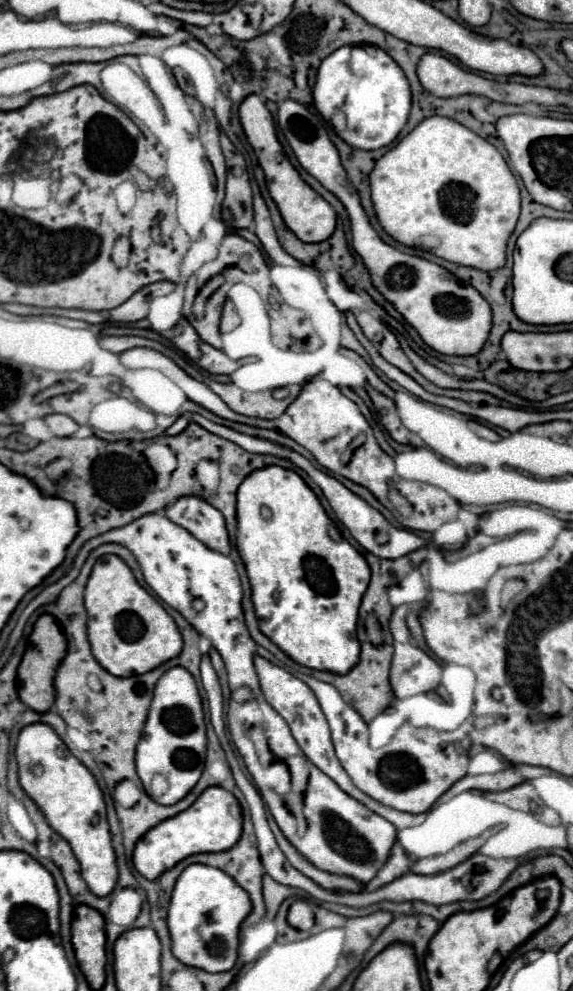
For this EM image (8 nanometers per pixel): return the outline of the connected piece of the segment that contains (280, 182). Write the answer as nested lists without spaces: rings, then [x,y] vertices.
[[[251,94],[243,100],[241,108],[239,108],[239,116],[241,116],[241,124],[243,124],[243,130],[245,130],[245,136],[249,140],[249,144],[253,146],[257,158],[259,158],[259,164],[265,172],[265,178],[267,178],[267,188],[269,188],[269,194],[271,198],[275,200],[285,224],[289,226],[289,230],[301,238],[303,242],[323,242],[327,240],[333,230],[335,230],[335,224],[337,224],[337,216],[335,216],[335,210],[331,208],[329,202],[325,202],[301,176],[299,172],[293,168],[293,164],[285,158],[283,154],[283,146],[277,138],[277,130],[275,130],[275,124],[273,124],[273,116],[271,112],[267,110],[265,102],[261,100],[261,96],[257,94]]]

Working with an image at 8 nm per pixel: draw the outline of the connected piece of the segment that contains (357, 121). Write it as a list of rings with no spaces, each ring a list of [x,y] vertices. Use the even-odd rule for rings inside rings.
[[[371,44],[343,46],[329,54],[317,72],[313,102],[323,118],[331,120],[337,110],[345,114],[345,130],[339,136],[361,150],[389,146],[409,120],[411,88],[399,64],[381,48]]]

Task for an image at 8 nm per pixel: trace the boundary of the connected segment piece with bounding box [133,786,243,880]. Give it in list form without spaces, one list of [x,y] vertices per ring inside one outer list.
[[[211,786],[187,810],[149,830],[135,846],[133,864],[147,880],[159,878],[165,870],[171,870],[177,862],[191,854],[223,852],[233,848],[241,837],[241,824],[243,818],[237,798],[221,786]]]

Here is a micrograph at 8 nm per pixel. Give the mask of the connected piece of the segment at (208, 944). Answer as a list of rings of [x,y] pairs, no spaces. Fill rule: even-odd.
[[[191,864],[187,866],[173,888],[169,904],[169,932],[173,940],[173,956],[185,966],[205,972],[227,972],[237,962],[239,926],[253,910],[249,894],[223,870]]]

